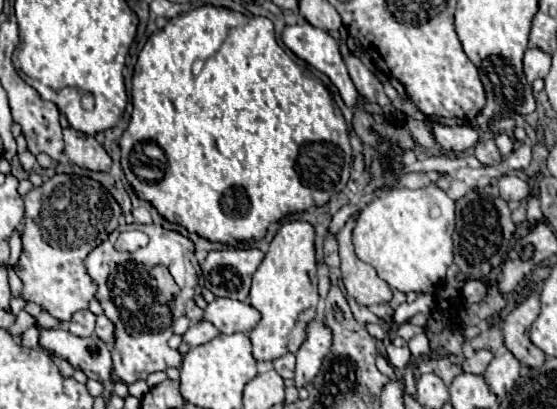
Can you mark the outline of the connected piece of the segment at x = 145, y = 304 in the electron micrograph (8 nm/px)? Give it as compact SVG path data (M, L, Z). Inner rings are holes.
M123 224L115 232L109 234L109 242L117 240L123 230L141 230L149 236L149 244L139 248L135 254L119 254L111 258L111 246L97 246L85 260L85 268L89 276L93 276L97 284L97 300L101 302L105 316L115 324L115 344L111 346L113 356L113 374L125 382L133 384L141 378L147 378L151 372L161 372L167 368L179 368L183 356L177 350L167 346L167 340L173 336L173 322L183 314L191 322L201 322L203 310L195 304L195 288L197 288L197 260L193 254L193 242L179 232L165 230L163 226L149 224ZM109 248L109 250L107 250ZM163 264L169 268L175 284L181 288L183 296L177 296L171 304L161 304L157 298L157 290L151 284L149 272L153 266ZM179 300L183 300L179 304Z

